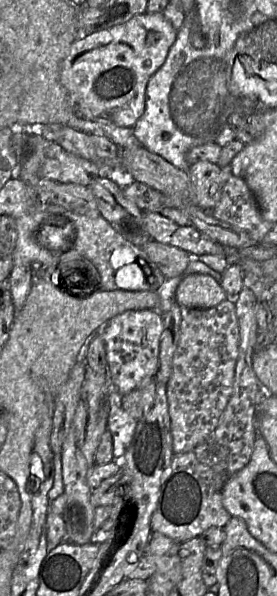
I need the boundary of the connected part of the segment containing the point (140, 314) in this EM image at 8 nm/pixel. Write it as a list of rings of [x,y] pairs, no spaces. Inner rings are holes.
[[[154,309],[125,311],[99,330],[105,344],[110,383],[120,395],[124,396],[155,378],[163,330],[162,314]]]

